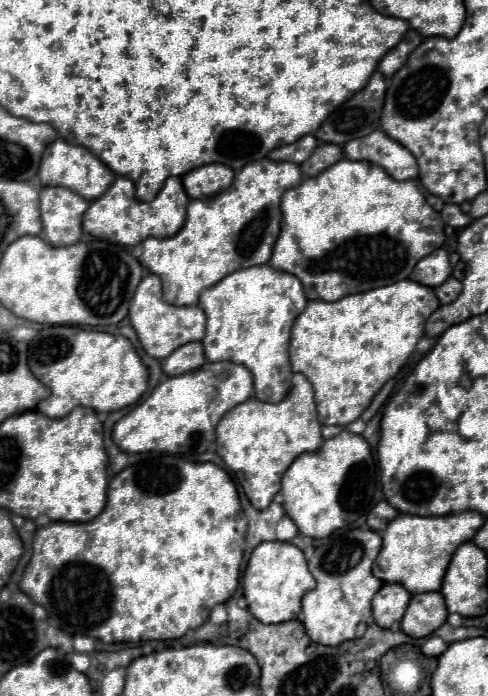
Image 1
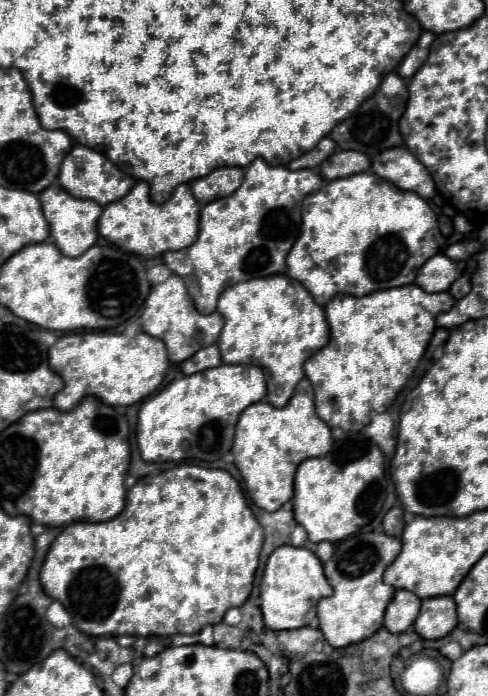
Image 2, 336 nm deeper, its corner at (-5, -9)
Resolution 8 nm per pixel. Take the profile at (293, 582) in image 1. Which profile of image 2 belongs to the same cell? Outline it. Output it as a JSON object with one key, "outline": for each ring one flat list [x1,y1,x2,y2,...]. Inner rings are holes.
{"outline":[[283,545,277,547,265,565,263,579,261,579,261,611,263,611,263,621,269,629,299,629,311,623,315,619,315,609,319,599,329,597,333,589,329,587,325,575,323,575,323,565,305,547,293,547,293,545]]}

